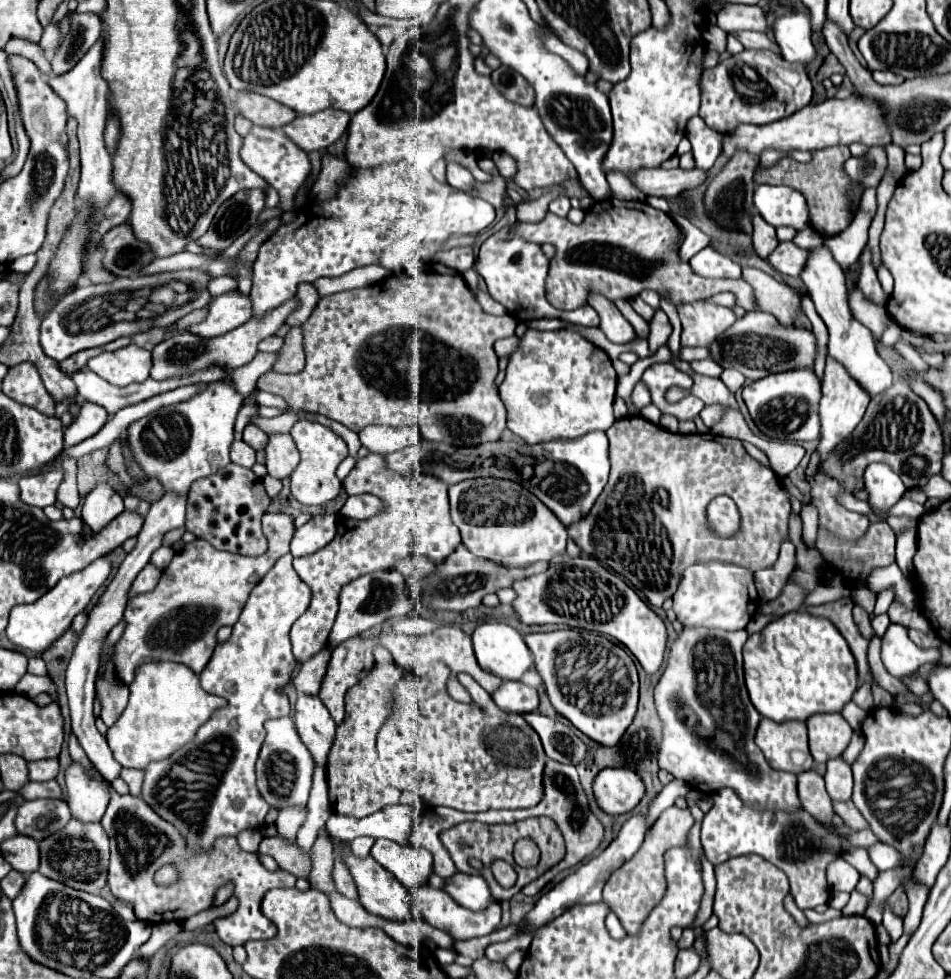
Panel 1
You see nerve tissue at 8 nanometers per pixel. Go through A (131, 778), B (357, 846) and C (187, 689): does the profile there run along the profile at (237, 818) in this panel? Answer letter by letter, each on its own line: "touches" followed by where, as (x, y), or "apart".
A: touches (143, 782)
B: apart
C: touches (201, 726)

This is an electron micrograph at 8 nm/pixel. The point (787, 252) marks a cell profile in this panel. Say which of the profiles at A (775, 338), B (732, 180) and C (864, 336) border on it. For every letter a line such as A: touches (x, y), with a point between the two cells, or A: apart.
A: apart
B: apart
C: touches (804, 265)

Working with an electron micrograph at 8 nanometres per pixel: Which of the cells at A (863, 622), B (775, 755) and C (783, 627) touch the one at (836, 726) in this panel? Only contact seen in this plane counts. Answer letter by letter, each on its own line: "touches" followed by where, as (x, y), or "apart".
A: apart
B: touches (807, 743)
C: touches (822, 713)

